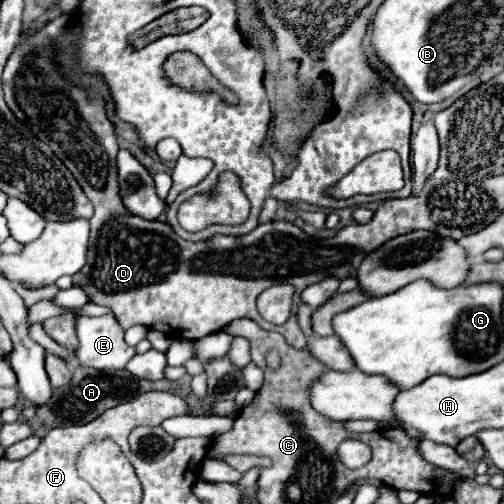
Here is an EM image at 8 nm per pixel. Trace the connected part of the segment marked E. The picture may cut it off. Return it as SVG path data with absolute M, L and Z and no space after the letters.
M104 314L98 318L76 316L76 338L76 356L82 366L120 370L126 368L136 354L136 348L126 344L124 330L114 314Z

